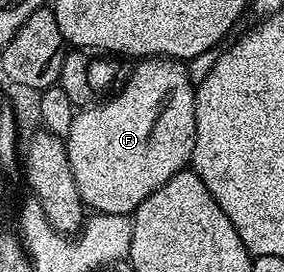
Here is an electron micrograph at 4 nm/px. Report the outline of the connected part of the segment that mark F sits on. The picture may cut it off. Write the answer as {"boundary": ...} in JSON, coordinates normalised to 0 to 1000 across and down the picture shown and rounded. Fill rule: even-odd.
{"boundary":[[[574,210],[504,213],[475,239],[423,342],[405,338],[264,412],[254,467],[225,507],[271,699],[292,750],[327,779],[461,787],[535,702],[556,699],[606,643],[637,632],[680,581],[690,327],[651,261],[658,250],[609,213]]]}

